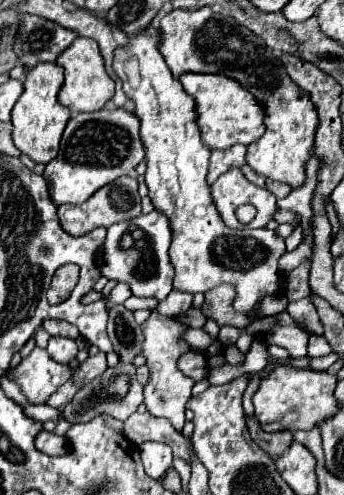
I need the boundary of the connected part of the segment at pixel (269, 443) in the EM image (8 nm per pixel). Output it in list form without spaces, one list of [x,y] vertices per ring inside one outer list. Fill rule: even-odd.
[[[248,417],[248,429],[250,429],[250,437],[252,441],[262,447],[268,455],[278,457],[282,455],[290,443],[292,443],[292,431],[276,431],[276,433],[268,433],[260,427],[260,423],[252,417]]]

